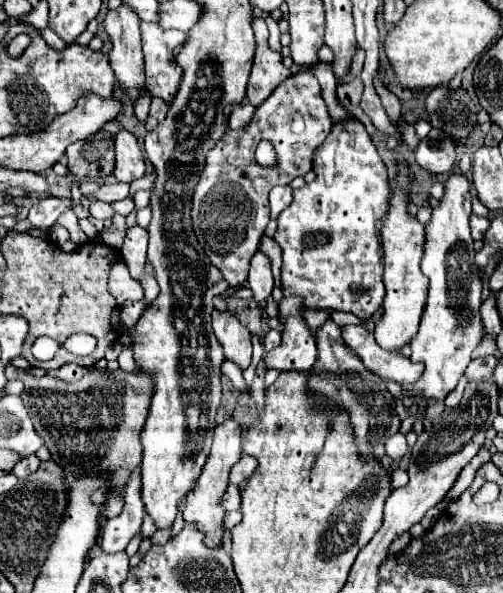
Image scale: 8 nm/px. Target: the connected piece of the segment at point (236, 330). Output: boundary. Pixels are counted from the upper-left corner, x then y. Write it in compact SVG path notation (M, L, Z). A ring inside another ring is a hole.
M214 310L212 330L220 340L220 344L224 346L226 360L232 360L242 368L248 368L252 360L252 342L250 342L248 328L232 312Z

